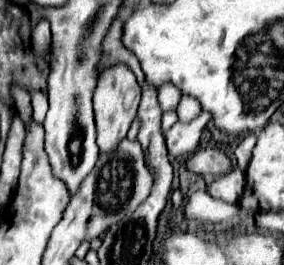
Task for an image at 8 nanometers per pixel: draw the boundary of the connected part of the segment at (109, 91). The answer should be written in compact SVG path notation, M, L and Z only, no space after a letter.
M118 64L100 74L100 80L98 80L98 86L94 92L94 114L96 114L100 152L116 150L116 146L126 138L130 124L136 118L138 104L140 104L140 86L138 86L134 74L124 64Z

